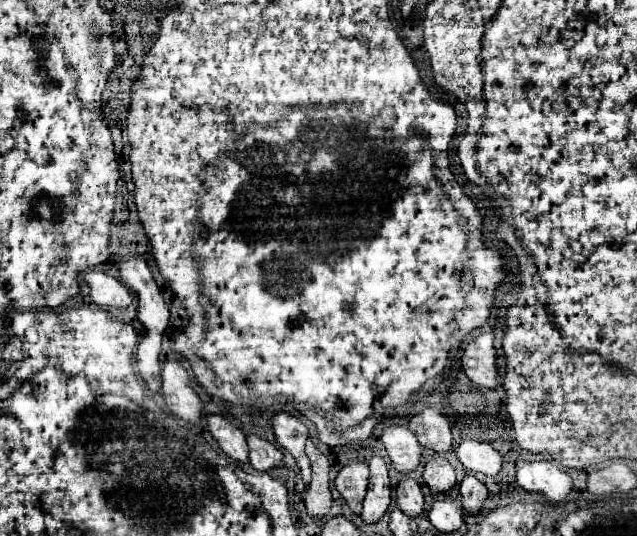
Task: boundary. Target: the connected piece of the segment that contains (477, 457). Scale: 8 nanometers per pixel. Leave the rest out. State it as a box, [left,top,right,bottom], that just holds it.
[455,441,503,477]

